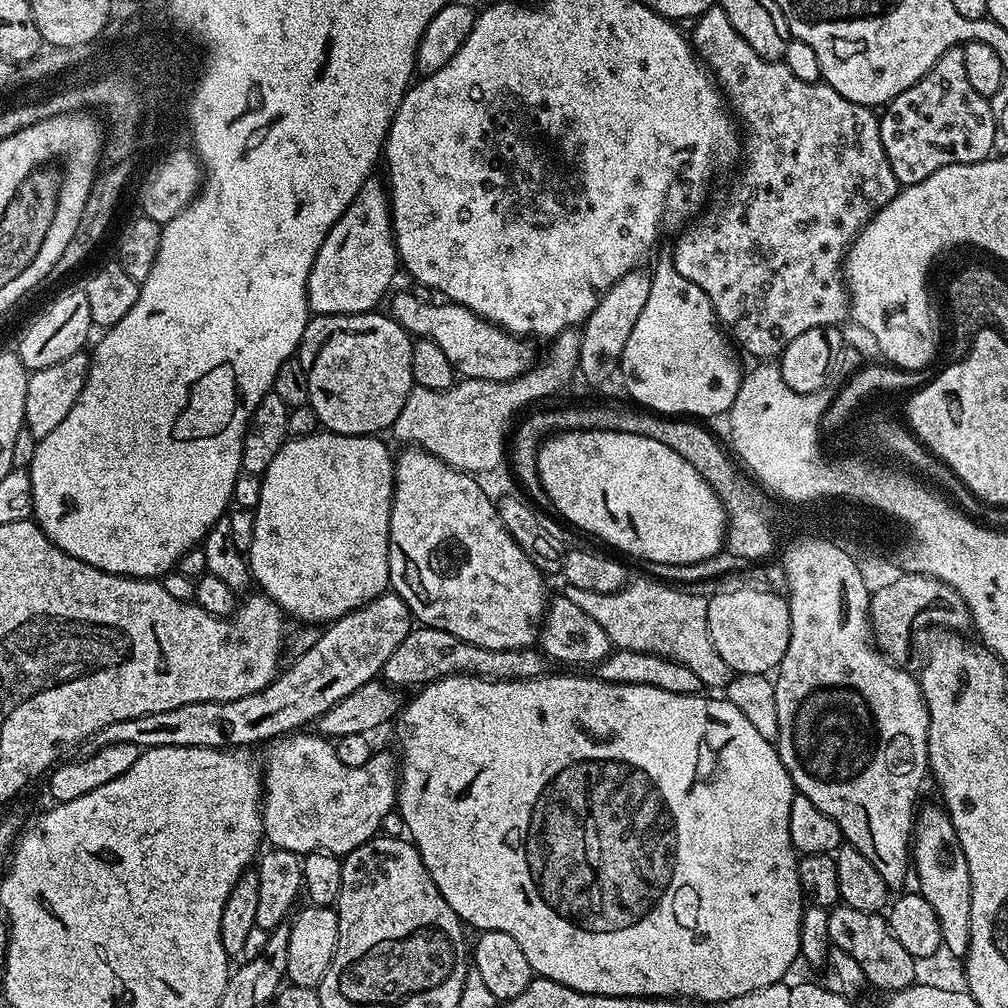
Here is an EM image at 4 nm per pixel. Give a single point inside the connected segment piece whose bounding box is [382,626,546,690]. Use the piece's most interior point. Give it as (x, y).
(426, 654)

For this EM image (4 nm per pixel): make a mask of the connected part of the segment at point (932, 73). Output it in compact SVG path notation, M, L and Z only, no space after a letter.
M962 47L948 48L921 80L888 101L878 119L882 150L886 150L890 170L900 186L922 182L942 166L989 159L996 147L992 105L989 97L978 94L966 79Z

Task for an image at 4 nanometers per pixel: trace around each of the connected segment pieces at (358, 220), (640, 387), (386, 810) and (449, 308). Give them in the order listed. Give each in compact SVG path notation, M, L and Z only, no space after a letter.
M369 178L362 182L354 202L346 206L342 218L334 222L330 234L316 251L314 266L308 275L308 310L317 316L349 316L359 312L370 312L381 307L380 299L389 295L388 287L398 272L396 239L392 237L392 205L383 179Z
M669 247L662 248L654 258L656 264L651 271L652 285L646 306L621 352L618 368L622 374L624 371L624 388L636 399L633 401L637 405L657 414L677 418L723 417L732 407L740 389L742 371L736 361L737 349L730 343L725 329L718 326L716 311L710 298L706 298L706 290L702 290L702 286L694 286L690 278L682 278L674 266L673 251Z
M289 734L287 736L281 736L267 745L268 753L265 754L264 760L262 759L262 807L260 813L264 819L264 834L267 843L273 848L281 848L282 850L290 850L291 852L298 852L301 854L307 854L309 852L329 852L331 856L345 857L348 853L353 852L358 846L362 846L366 841L372 839L373 836L377 835L381 831L380 823L387 818L388 815L393 815L394 809L396 808L396 789L398 787L398 760L391 756L388 752L380 752L380 750L373 751L372 757L368 759L362 766L346 766L346 762L342 762L342 758L338 758L336 753L336 745L331 739L325 738L319 734L313 734L313 736L304 736L308 734Z
M400 292L393 295L391 315L413 338L433 340L450 358L461 377L470 379L488 379L507 381L518 378L532 368L532 348L527 339L513 336L505 328L483 320L466 306L451 302L427 304L420 296L412 292Z

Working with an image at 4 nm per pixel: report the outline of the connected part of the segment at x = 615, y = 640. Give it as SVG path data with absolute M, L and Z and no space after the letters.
M646 578L633 579L620 590L610 594L598 594L597 591L584 590L582 587L565 583L563 585L564 588L562 588L562 594L569 598L574 606L581 607L586 614L590 615L594 622L598 623L598 626L601 626L615 649L654 653L667 659L677 660L694 672L703 687L710 687L720 691L726 690L736 673L723 661L721 654L714 647L713 639L710 638L709 599L688 594L681 587L673 586L657 579Z

